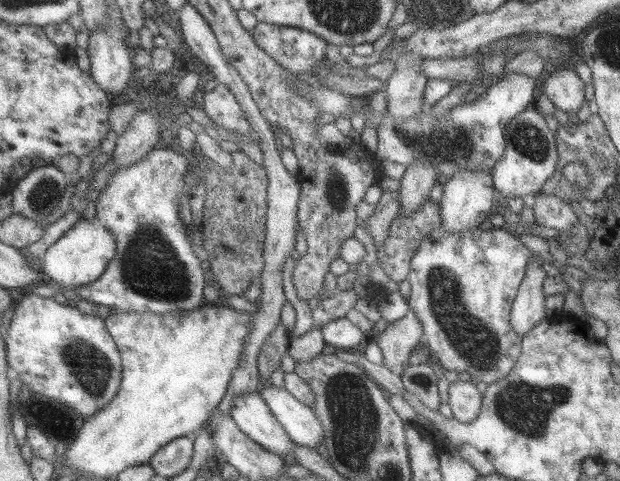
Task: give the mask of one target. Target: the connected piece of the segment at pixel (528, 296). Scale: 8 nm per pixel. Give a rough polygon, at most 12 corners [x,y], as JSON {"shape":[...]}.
{"shape":[[536,255],[512,301],[509,321],[519,337],[548,316]]}

